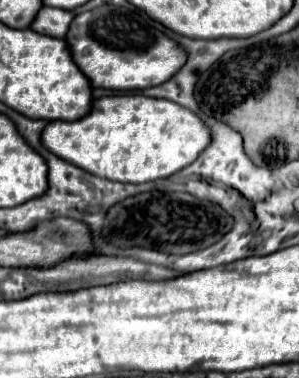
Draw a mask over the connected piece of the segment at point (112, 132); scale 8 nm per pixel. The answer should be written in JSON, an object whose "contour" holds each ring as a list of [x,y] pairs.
{"contour":[[[121,94],[121,96],[103,96],[91,102],[89,114],[73,122],[49,122],[41,132],[41,144],[57,158],[73,162],[81,166],[81,170],[91,172],[95,176],[115,180],[115,182],[129,182],[141,184],[159,178],[167,178],[177,170],[189,166],[199,152],[209,144],[209,128],[187,108],[173,104],[171,100],[149,98],[143,94]]]}

